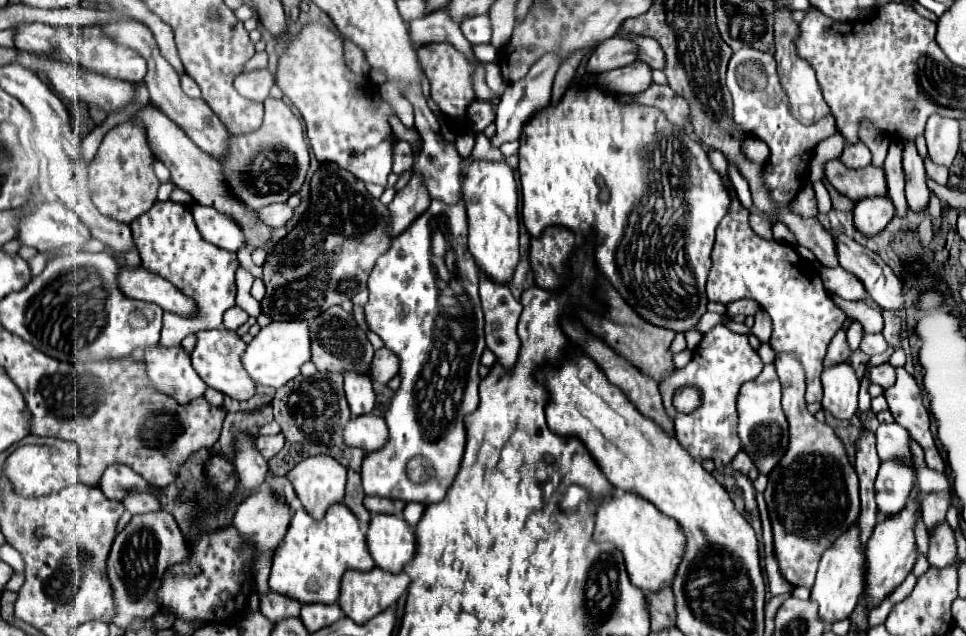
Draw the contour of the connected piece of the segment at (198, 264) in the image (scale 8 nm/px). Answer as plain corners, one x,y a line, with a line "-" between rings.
155,201
155,205
143,213
141,217
137,217
135,221
129,223
131,227
131,233
133,233
133,241
135,241
135,247
141,255
141,261
143,261
143,267
167,281
171,281
177,289
181,289
185,295
193,297
197,301
197,307
199,307
199,315
197,317
191,317
191,319
185,319
185,317
177,317
173,313
165,313
163,317
163,331
161,331
161,345
165,347
171,347
171,345
179,345
181,339
189,333
197,333
197,331
203,331
203,329
215,329
215,327
221,327
221,317
227,309
235,307
235,271
239,267
239,261
237,261
237,255
231,253
231,251
225,251
225,249
219,249
211,243
207,243
197,227
195,227
195,219
191,215
191,209
187,205
181,205
181,203
175,203
175,201

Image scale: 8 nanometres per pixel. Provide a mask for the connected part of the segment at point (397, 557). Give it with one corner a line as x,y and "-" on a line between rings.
371,515
367,547
379,569
399,573
415,555
415,535
403,517

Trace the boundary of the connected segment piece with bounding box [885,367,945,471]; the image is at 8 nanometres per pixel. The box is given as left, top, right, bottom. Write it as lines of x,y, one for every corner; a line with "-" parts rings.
897,369
897,381
893,387
885,389
885,399
895,421
909,431
909,435
921,445
925,453
925,463
929,469
943,471
945,463
937,451
935,439
931,435
929,411
923,405
923,393
917,381
903,369

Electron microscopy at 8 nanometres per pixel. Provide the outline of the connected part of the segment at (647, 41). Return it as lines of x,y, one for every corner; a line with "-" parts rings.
627,35
627,37
633,39
639,45
639,59
647,61
653,69
663,71
665,53
663,53
661,45
655,39
651,39
651,37
635,37
635,35

